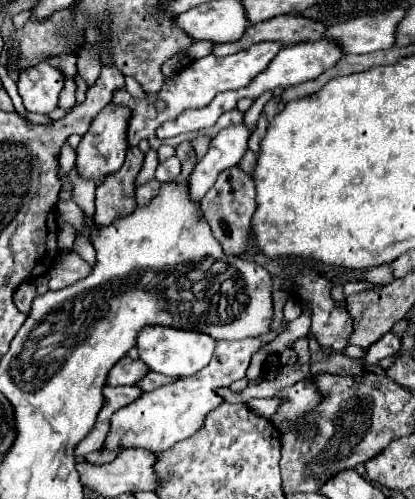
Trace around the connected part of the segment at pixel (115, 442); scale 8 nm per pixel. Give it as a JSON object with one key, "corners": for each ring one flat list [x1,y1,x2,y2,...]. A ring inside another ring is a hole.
{"corners":[[245,338,239,342,219,340,213,360,189,378,179,378,169,386,161,386,153,392,145,392,139,400,115,412,111,418,111,430,105,440,105,448,145,448,151,452,165,452,173,444,193,436,205,424,205,416,217,408,217,404,225,402,215,390,227,388,231,382,245,378,245,370,251,364,251,356,263,348,265,342,259,338]]}

